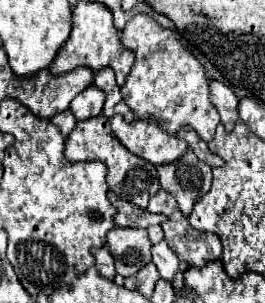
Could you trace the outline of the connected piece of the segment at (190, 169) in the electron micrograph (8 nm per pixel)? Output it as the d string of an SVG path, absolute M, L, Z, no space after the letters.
M192 150L174 160L174 164L158 166L160 186L172 194L180 206L180 210L188 216L194 202L198 202L208 190L212 182L212 168L200 162Z

